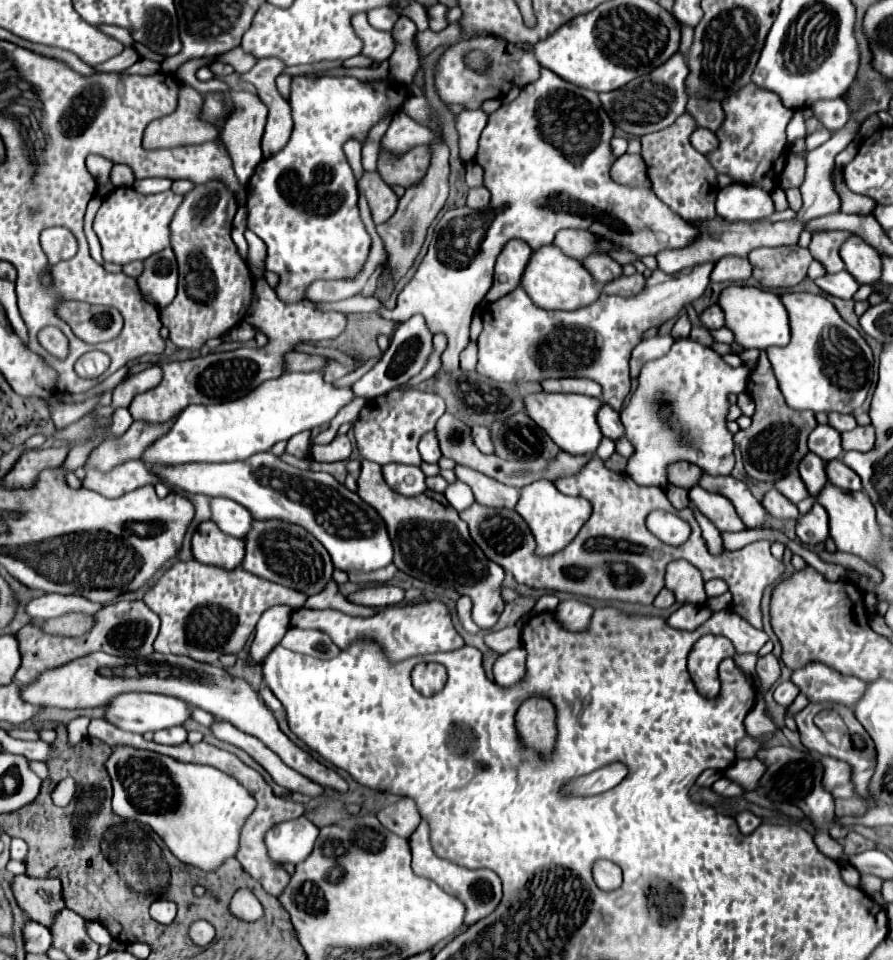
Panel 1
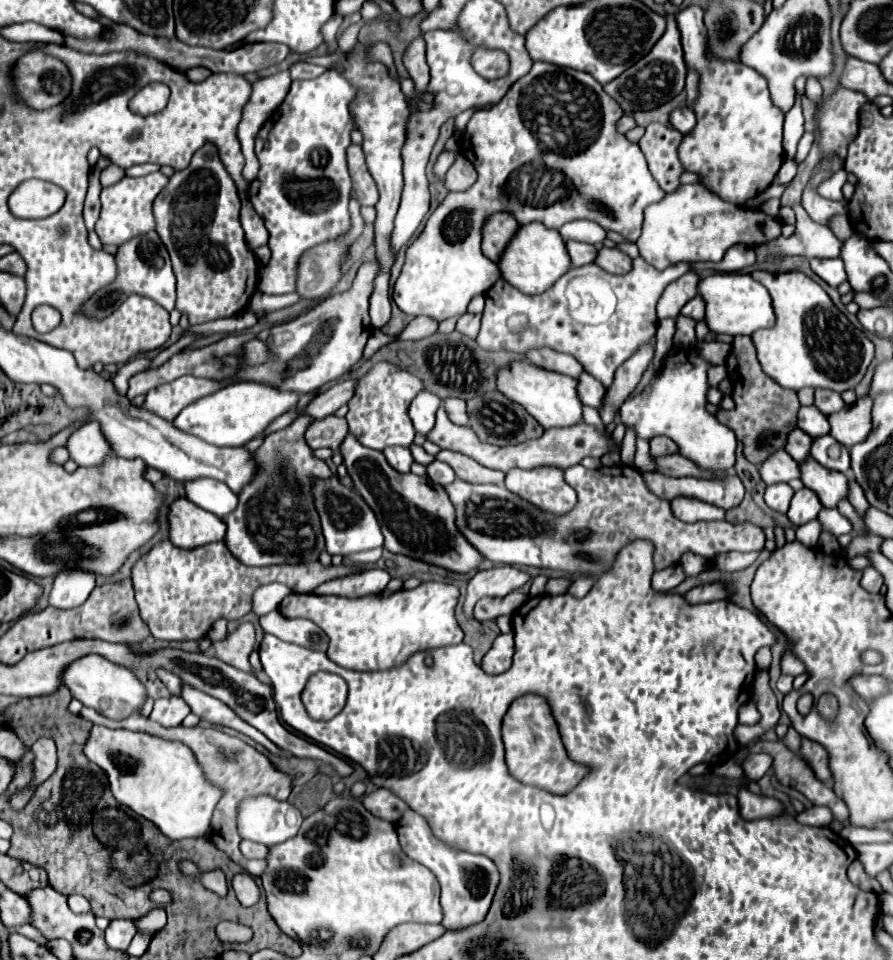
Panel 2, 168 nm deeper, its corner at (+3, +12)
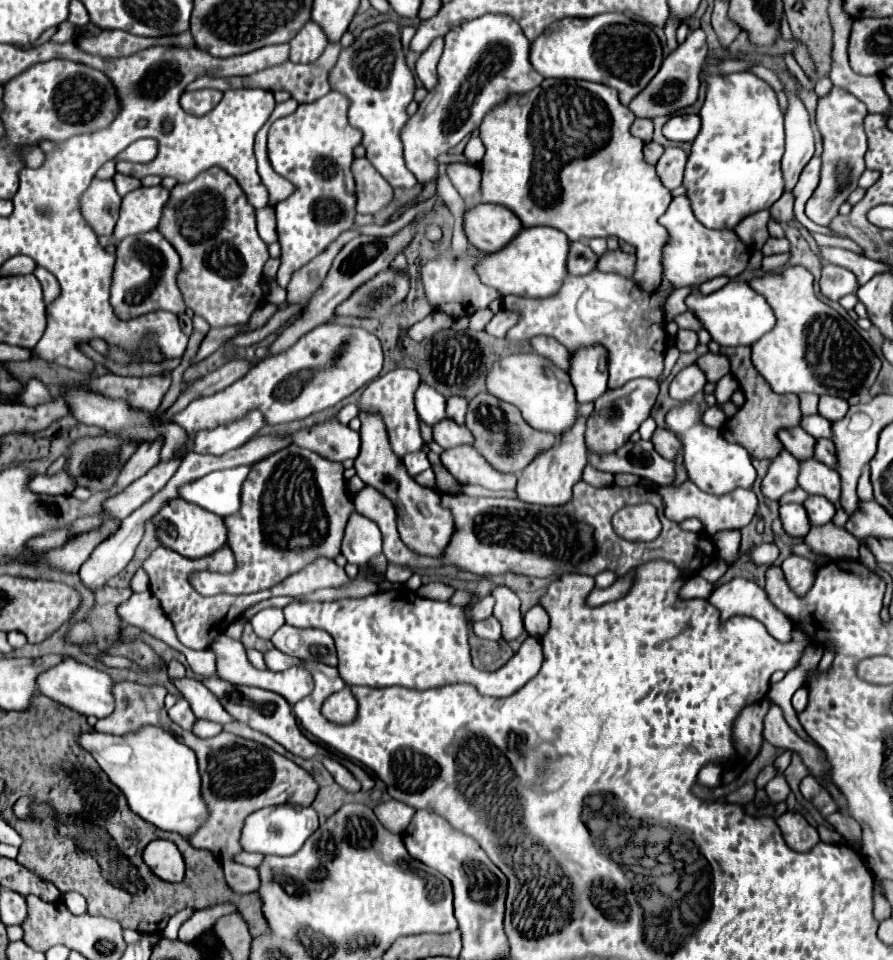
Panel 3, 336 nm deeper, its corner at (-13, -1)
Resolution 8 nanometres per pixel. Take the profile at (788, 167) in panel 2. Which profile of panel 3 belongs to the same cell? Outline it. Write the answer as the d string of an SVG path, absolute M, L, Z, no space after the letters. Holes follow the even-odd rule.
M786 192L780 196L780 200L774 202L774 206L770 208L770 218L780 222L780 224L788 224L794 214L792 214L792 204L794 204L794 198L792 198L792 192Z

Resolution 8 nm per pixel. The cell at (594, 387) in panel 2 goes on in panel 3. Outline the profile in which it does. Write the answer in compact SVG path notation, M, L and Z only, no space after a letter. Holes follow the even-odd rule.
M586 346L572 354L572 374L568 374L576 390L578 404L594 402L608 386L608 350L604 346Z

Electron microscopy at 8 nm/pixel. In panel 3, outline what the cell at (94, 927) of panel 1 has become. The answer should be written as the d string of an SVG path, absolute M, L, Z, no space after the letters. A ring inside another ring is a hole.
M66 892L62 898L64 898L64 904L68 906L68 910L72 914L84 914L86 912L86 900L84 900L82 894L78 894L78 892Z

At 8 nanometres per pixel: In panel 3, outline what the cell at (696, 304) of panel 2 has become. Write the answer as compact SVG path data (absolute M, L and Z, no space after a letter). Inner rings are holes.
M686 310L686 312L682 312L682 314L678 314L676 318L674 318L674 322L678 324L678 328L688 328L688 330L700 330L702 326L700 326L700 322L696 320L696 316L690 312L690 310Z

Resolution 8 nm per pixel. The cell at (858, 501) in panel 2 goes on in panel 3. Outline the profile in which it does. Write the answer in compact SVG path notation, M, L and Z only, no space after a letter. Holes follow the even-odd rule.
M864 466L860 480L858 480L858 498L860 500L872 500L872 484L870 484L870 466Z

